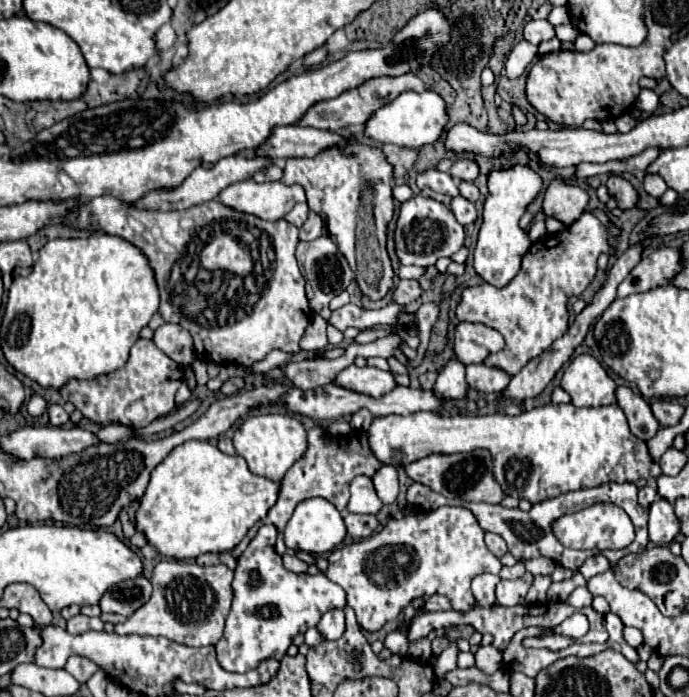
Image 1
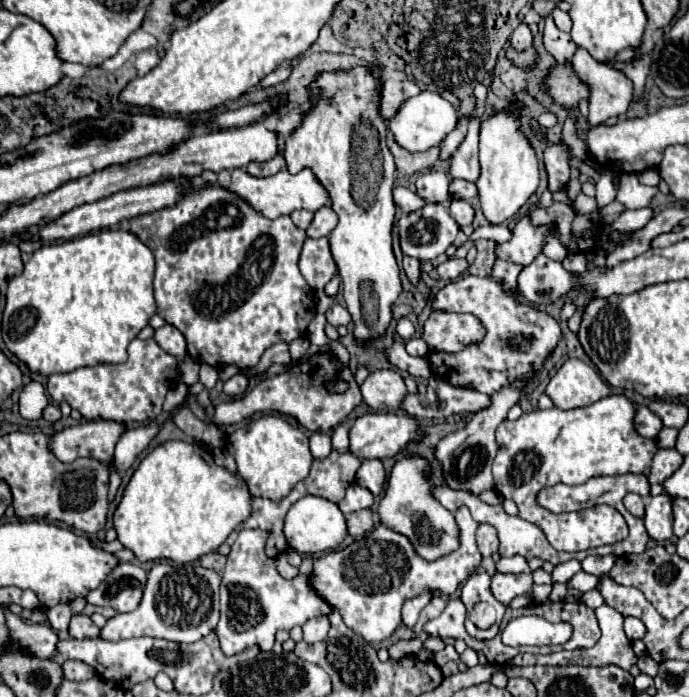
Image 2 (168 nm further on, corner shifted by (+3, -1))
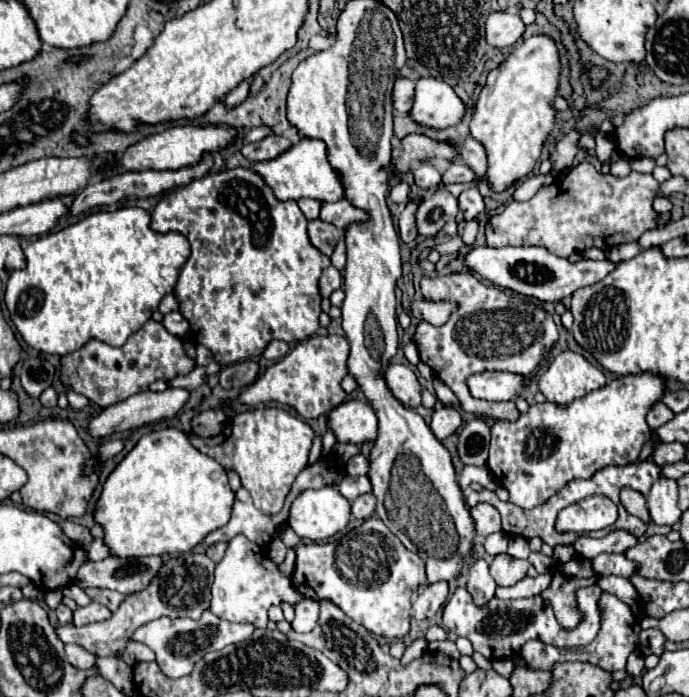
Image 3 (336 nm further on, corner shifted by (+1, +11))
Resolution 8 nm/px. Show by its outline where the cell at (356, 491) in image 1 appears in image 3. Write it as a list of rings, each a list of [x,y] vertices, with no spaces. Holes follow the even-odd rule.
[[[343,476],[339,484],[339,492],[351,502],[361,494],[371,492],[371,482],[367,476]]]

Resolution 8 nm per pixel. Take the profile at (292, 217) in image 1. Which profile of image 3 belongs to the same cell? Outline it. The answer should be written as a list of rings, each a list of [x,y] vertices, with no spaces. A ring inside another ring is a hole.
[[[301,198],[299,202],[299,208],[301,208],[301,212],[305,214],[305,218],[307,220],[315,220],[315,218],[319,218],[319,210],[321,210],[321,200],[311,200],[311,198]]]

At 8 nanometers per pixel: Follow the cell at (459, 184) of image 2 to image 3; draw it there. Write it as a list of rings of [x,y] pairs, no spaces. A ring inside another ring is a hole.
[[[451,162],[447,170],[443,172],[443,184],[453,184],[453,182],[471,182],[475,180],[475,172],[463,164],[463,162]]]

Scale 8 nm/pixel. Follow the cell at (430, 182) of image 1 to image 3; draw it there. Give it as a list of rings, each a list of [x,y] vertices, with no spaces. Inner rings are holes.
[[[421,162],[413,170],[415,184],[423,190],[435,190],[441,184],[441,172],[431,162]]]

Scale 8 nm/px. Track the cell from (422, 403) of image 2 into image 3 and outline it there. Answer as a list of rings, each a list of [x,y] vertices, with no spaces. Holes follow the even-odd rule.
[[[481,372],[467,379],[470,393],[475,398],[505,402],[521,396],[525,376],[513,372]]]

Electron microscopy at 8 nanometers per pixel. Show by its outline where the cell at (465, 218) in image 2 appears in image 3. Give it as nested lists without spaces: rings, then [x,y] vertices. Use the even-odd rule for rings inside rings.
[[[477,188],[463,190],[459,194],[459,208],[463,210],[465,220],[471,220],[471,218],[483,214],[485,212],[485,202],[483,202],[483,196],[479,194],[479,190]]]

